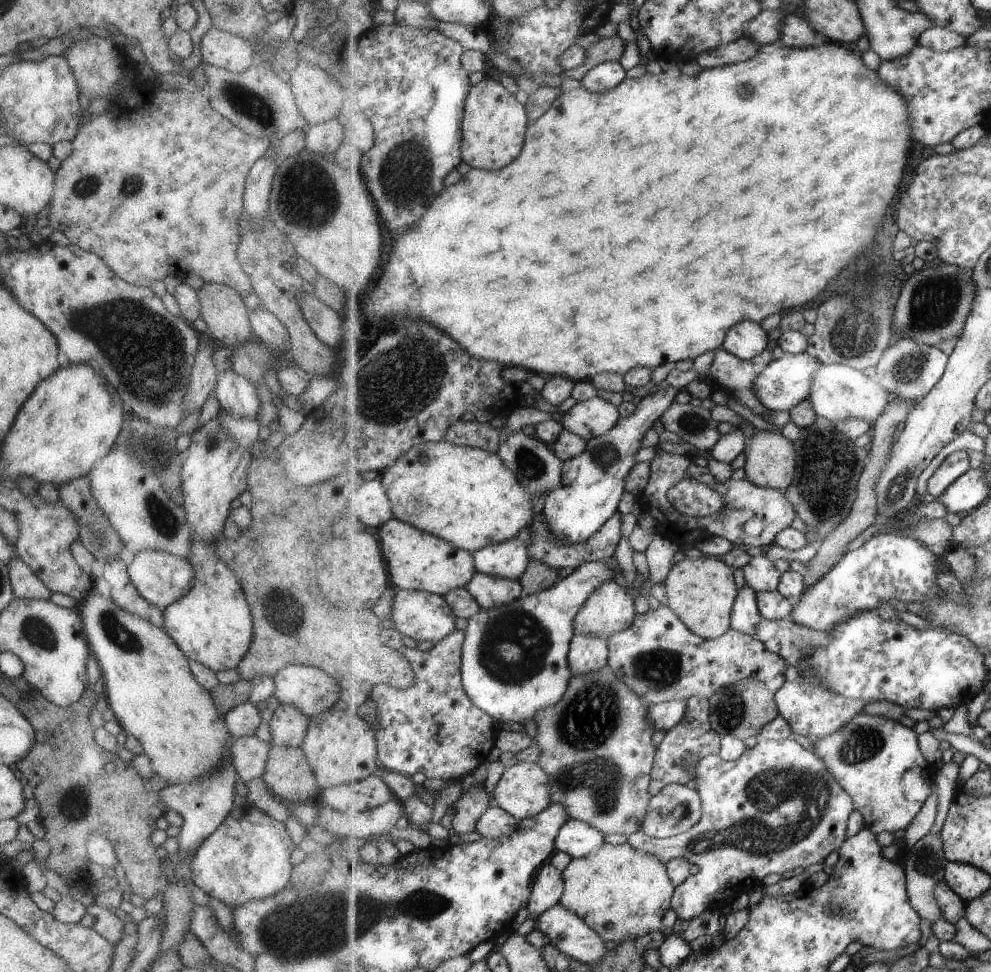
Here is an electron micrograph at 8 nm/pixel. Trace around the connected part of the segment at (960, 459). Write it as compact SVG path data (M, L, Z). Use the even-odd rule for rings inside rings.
M965 448L953 451L926 482L926 490L935 498L941 497L959 477L971 468L971 458Z

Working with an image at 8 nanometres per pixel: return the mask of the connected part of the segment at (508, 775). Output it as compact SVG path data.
M521 761L503 773L495 787L493 803L519 821L542 813L553 804L550 775L539 763Z

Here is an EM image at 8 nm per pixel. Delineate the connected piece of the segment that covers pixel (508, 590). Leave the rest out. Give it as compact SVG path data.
M479 571L474 574L466 587L483 609L500 607L523 597L523 585L520 580L494 577Z

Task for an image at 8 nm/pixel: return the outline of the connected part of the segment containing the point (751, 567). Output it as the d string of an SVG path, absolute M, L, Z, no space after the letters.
M764 551L761 555L754 556L742 570L745 574L745 584L757 592L774 591L782 577L782 572L775 568L775 564L765 556Z

